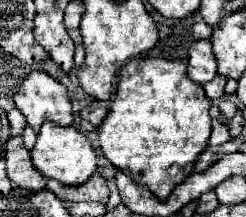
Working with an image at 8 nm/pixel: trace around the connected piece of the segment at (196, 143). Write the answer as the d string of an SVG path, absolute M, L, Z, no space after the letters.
M131 59L119 73L115 101L97 129L101 151L135 183L167 199L173 187L193 173L199 153L209 143L209 107L203 85L187 77L183 61Z

